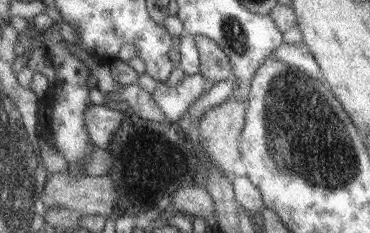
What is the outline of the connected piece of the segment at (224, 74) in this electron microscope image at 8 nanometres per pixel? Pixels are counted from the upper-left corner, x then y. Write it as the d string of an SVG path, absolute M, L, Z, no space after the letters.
M196 35L194 40L200 53L200 74L210 84L231 81L234 77L234 66L230 62L230 56L218 43L204 35Z

